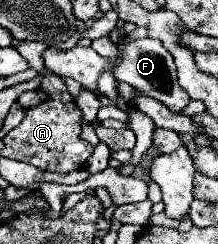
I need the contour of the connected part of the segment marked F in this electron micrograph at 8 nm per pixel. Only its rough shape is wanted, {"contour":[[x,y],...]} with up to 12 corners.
{"contour":[[122,28],[108,38],[120,58],[118,82],[146,92],[170,112],[190,102],[170,52]]}

